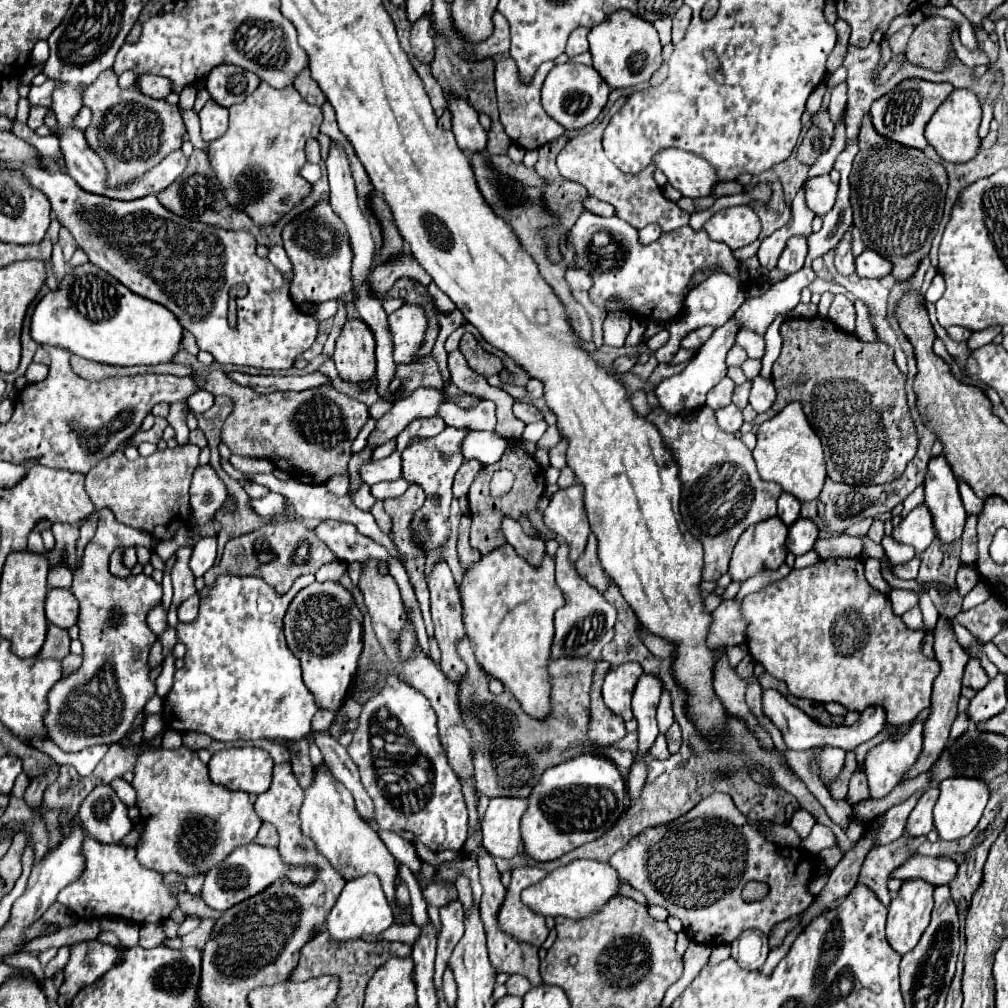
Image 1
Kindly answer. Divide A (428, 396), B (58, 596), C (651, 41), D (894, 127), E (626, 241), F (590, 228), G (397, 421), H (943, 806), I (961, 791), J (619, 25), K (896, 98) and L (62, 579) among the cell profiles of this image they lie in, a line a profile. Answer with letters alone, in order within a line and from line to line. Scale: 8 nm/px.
A G
B
C J
D K
E F
H I
L

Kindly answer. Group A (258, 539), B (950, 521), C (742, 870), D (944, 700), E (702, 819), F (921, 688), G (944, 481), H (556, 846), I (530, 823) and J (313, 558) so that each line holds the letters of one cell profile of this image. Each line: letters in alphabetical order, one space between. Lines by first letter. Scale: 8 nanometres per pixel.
A J
B G
C E
D
F
H I

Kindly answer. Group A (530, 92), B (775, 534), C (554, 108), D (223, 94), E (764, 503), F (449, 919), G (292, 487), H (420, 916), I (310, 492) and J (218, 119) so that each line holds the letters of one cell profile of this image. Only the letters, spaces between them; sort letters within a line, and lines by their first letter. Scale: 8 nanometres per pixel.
A
B
C
D
E
F
G I
H
J

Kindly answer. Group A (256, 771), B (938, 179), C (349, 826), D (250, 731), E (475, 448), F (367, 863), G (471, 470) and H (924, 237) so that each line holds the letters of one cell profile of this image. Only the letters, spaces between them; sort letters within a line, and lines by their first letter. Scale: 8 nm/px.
A
B H
C F
D
E
G

